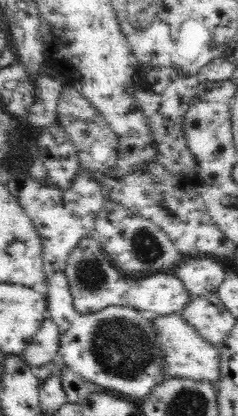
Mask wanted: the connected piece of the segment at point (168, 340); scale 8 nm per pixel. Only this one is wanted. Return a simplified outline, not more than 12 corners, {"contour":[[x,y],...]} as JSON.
{"contour":[[178,313],[153,316],[167,376],[215,384],[218,345]]}

